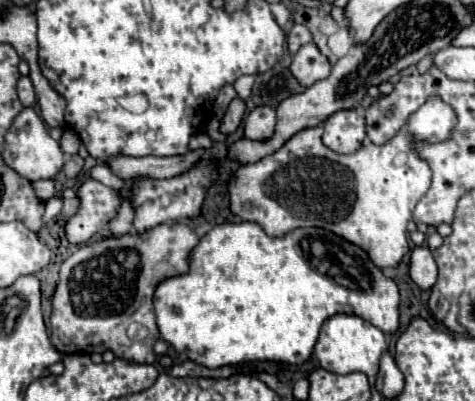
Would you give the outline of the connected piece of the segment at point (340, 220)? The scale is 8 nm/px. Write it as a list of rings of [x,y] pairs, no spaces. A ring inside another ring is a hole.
[[[431,98],[425,102],[407,122],[405,130],[401,130],[393,140],[377,146],[365,142],[359,150],[352,154],[337,154],[323,146],[321,130],[323,126],[303,128],[293,138],[289,138],[275,154],[261,158],[255,164],[243,164],[229,180],[229,208],[241,220],[257,222],[269,236],[285,236],[295,228],[325,228],[335,232],[337,236],[361,246],[371,258],[373,264],[379,268],[397,266],[403,254],[409,250],[407,242],[407,222],[413,218],[413,210],[417,202],[427,194],[431,186],[431,172],[421,158],[417,158],[415,150],[411,148],[411,140],[427,140],[427,142],[441,142],[451,136],[457,118],[449,104],[441,102],[439,98]],[[251,200],[255,208],[245,210],[241,204]]]

